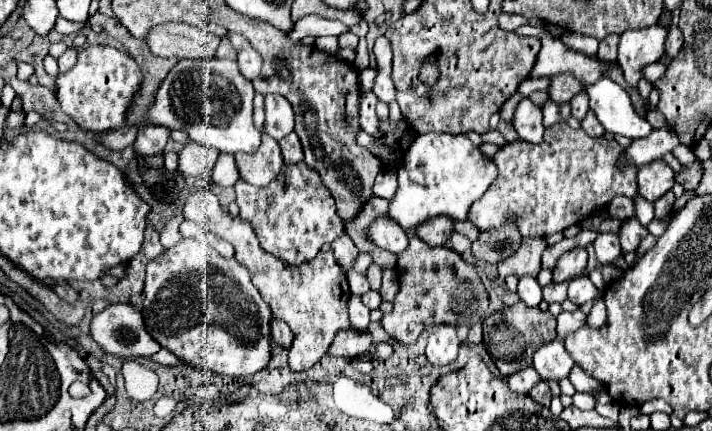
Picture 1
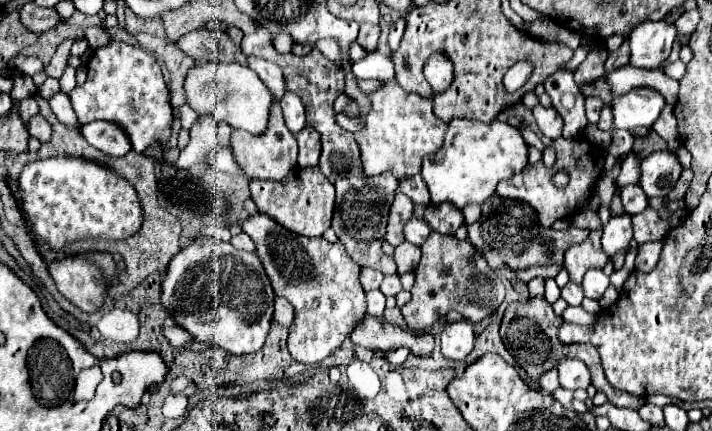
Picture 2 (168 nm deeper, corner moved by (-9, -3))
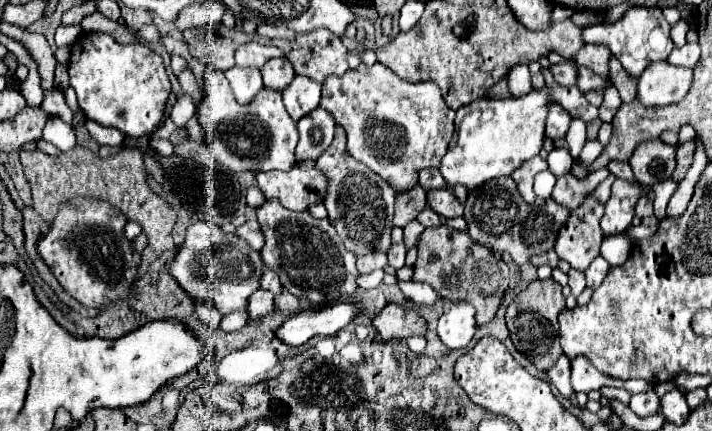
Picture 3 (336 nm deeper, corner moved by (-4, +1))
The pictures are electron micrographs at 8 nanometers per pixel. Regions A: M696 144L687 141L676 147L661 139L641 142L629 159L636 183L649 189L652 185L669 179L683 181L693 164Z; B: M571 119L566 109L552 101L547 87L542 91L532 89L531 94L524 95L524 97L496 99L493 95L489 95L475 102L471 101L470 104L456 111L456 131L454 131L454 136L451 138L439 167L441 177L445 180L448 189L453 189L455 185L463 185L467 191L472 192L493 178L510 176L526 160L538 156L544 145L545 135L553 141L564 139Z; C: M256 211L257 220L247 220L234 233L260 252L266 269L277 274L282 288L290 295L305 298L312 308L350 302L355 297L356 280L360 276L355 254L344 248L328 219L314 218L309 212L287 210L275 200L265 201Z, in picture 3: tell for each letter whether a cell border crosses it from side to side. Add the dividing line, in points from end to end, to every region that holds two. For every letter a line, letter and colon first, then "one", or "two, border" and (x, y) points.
A: two, border (676, 147), (675, 167), (671, 174), (672, 178)
B: two, border (552, 101), (547, 106), (543, 126), (544, 135)
C: two, border (257, 220), (263, 235), (263, 244), (260, 251)

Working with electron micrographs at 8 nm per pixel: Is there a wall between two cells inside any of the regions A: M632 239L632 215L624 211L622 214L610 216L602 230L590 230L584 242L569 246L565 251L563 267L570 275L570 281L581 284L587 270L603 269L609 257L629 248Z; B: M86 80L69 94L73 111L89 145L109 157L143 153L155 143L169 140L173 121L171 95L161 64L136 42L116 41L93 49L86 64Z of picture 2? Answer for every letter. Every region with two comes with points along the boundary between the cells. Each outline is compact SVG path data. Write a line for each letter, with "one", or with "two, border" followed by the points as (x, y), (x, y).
A: two, border (601, 230), (601, 247), (609, 256)
B: two, border (81, 126), (93, 120), (111, 121), (123, 131), (132, 151)

